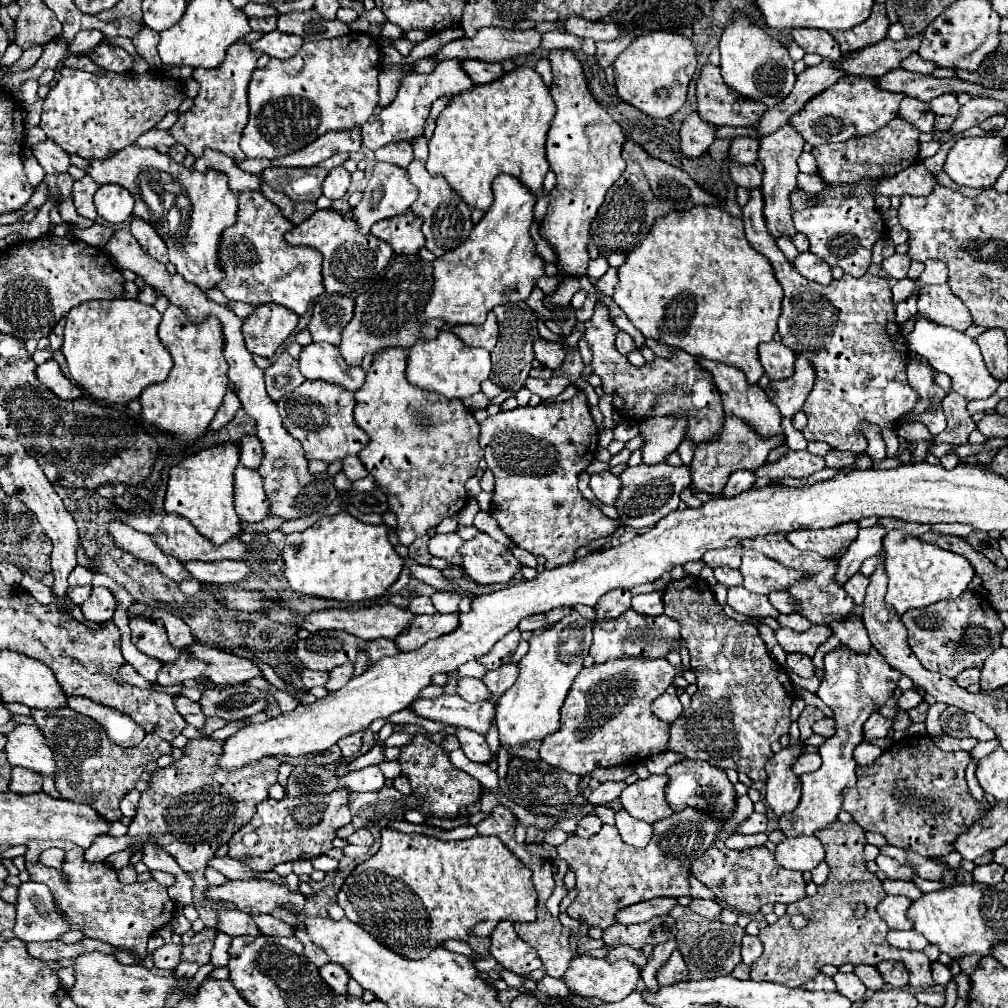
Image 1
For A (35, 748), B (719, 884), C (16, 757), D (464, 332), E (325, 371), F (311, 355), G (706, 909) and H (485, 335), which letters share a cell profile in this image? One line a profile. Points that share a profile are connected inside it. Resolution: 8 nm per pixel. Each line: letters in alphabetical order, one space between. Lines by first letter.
A C
B
D H
E F
G

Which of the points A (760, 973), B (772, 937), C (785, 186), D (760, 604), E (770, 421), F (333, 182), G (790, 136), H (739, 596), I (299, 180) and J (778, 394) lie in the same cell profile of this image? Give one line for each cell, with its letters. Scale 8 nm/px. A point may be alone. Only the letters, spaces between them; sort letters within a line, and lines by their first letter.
A B
C G
D H
E
F
I
J

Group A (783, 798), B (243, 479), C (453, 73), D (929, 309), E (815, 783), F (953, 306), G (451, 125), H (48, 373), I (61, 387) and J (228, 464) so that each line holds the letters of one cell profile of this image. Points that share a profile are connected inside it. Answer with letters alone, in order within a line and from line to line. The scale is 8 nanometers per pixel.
A
B
C
D F
E
G
H I
J

